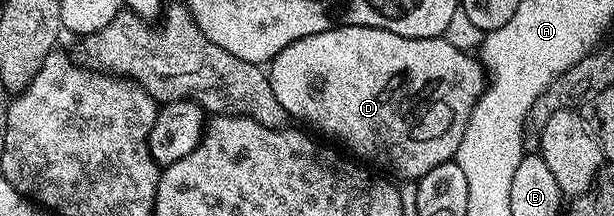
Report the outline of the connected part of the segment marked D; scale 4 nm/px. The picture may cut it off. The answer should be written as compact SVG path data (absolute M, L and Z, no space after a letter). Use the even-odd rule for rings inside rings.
M337 25L333 29L326 29L317 35L305 35L293 43L285 46L281 52L269 62L269 76L273 95L277 95L277 103L285 107L288 118L295 117L304 126L316 125L327 137L340 141L344 150L352 149L356 158L364 157L367 161L376 161L387 169L392 169L399 179L418 179L426 177L429 171L433 171L441 163L454 158L457 147L461 143L461 135L465 135L465 127L469 123L469 115L477 103L477 99L483 94L485 88L485 70L478 60L465 50L458 50L448 43L444 36L441 37L406 37L397 35L388 29L377 27L365 27L364 25Z

